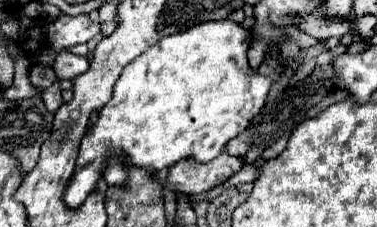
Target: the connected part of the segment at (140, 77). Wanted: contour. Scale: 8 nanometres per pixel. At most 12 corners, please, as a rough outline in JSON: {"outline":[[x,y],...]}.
{"outline":[[229,19],[167,35],[115,83],[63,201],[117,157],[209,163],[281,75]]}

